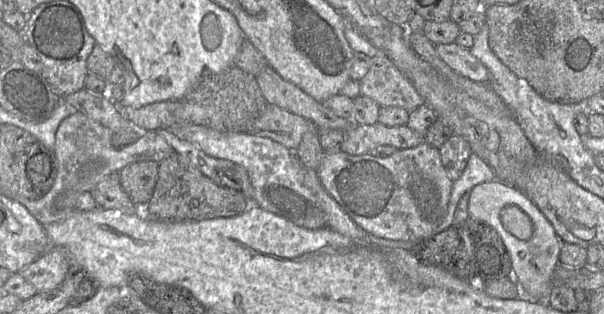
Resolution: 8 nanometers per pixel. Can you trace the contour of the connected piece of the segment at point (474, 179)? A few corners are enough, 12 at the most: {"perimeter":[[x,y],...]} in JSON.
{"perimeter":[[472,153],[453,182],[447,214],[436,229],[453,225],[457,205],[478,184],[499,182],[492,168]]}

